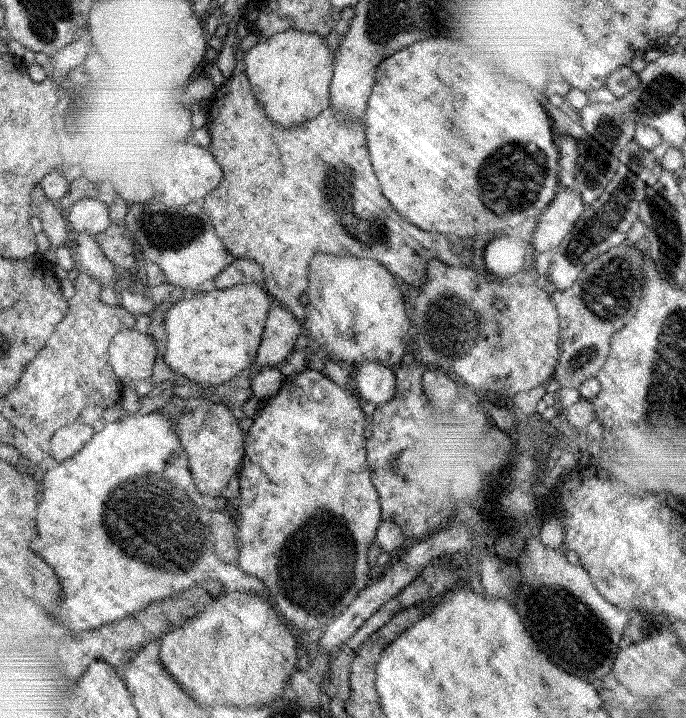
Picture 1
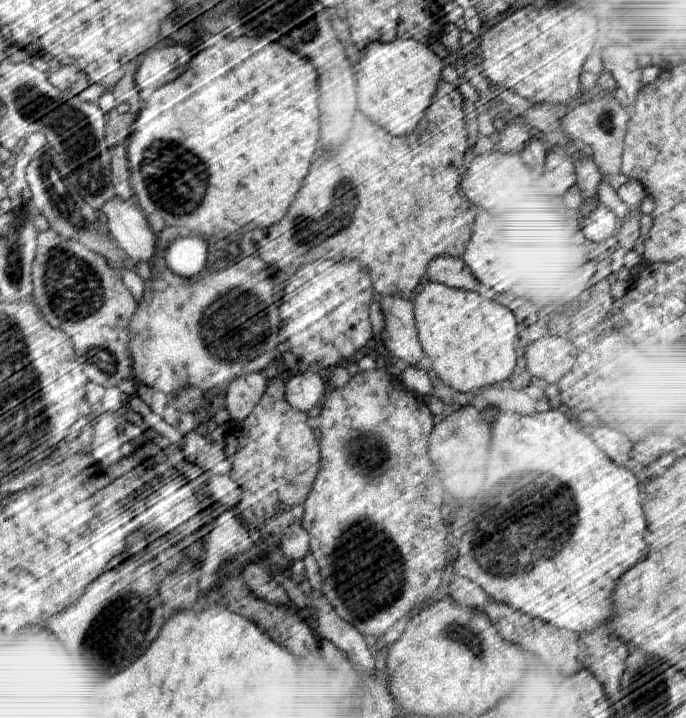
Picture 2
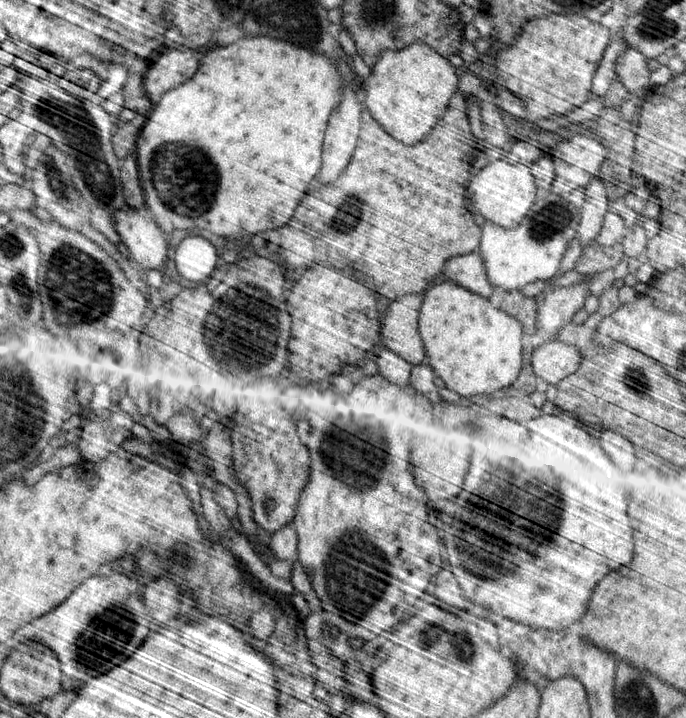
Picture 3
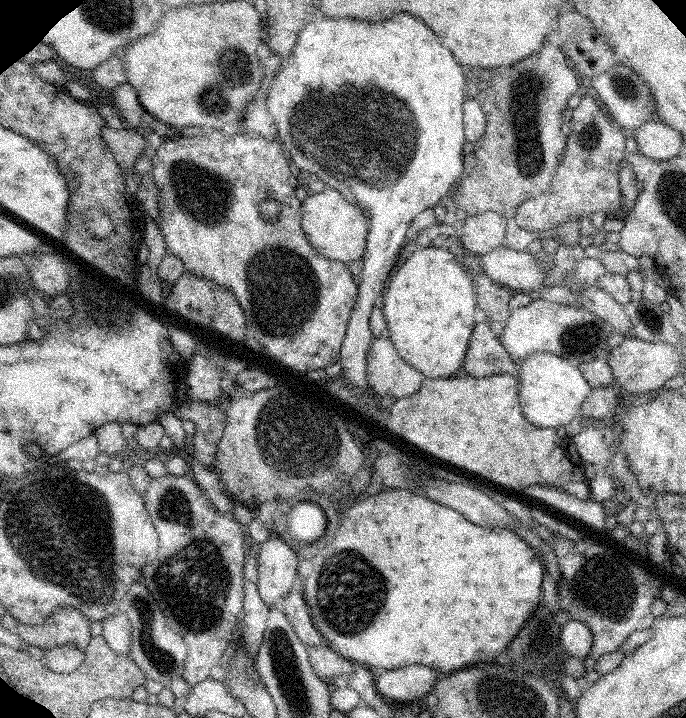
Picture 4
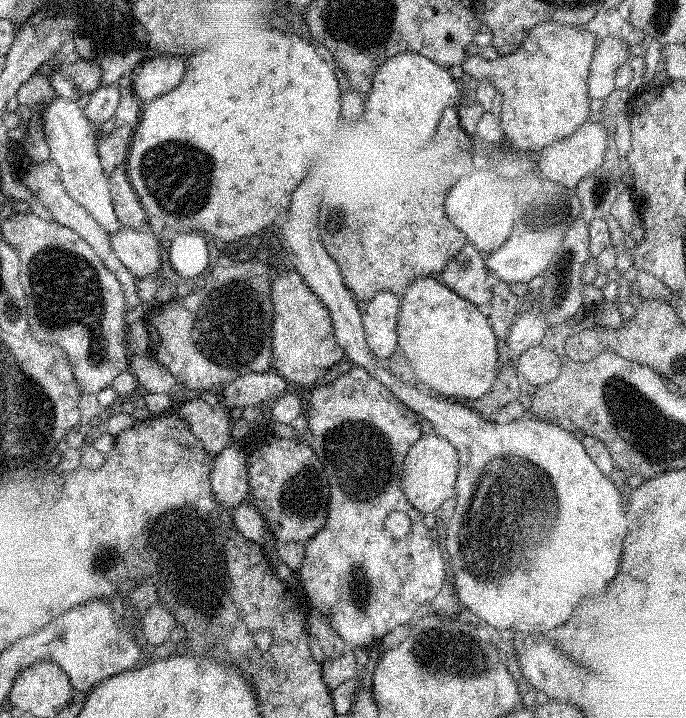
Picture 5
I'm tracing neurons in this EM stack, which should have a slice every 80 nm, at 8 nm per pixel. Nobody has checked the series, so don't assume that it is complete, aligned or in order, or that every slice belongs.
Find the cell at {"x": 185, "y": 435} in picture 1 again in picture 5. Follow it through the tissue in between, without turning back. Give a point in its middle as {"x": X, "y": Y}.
{"x": 428, "y": 471}

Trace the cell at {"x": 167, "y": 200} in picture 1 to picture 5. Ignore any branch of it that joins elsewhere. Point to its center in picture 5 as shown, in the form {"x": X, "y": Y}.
{"x": 481, "y": 205}

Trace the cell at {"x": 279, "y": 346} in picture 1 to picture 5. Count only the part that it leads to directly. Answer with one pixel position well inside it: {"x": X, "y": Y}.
{"x": 381, "y": 316}

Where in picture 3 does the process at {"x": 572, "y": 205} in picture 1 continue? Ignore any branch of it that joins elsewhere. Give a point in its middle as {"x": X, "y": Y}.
{"x": 148, "y": 248}

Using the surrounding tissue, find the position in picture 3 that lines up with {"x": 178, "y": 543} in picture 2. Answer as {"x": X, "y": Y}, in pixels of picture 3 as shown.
{"x": 169, "y": 541}

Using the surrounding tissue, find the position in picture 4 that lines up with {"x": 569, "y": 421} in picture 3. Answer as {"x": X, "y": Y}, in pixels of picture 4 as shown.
{"x": 460, "y": 175}

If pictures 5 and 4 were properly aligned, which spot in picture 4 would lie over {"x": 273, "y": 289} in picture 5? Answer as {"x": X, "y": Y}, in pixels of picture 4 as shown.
{"x": 351, "y": 435}

